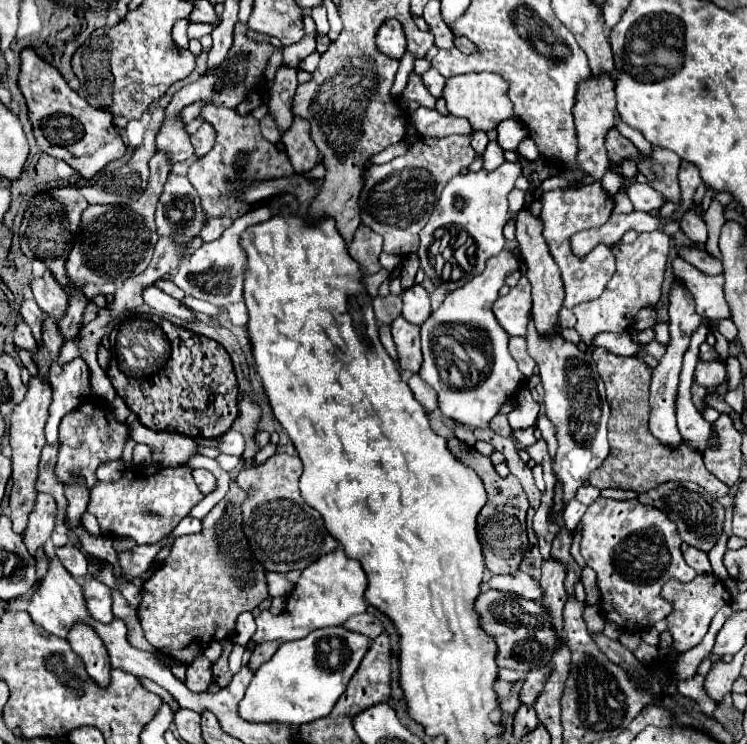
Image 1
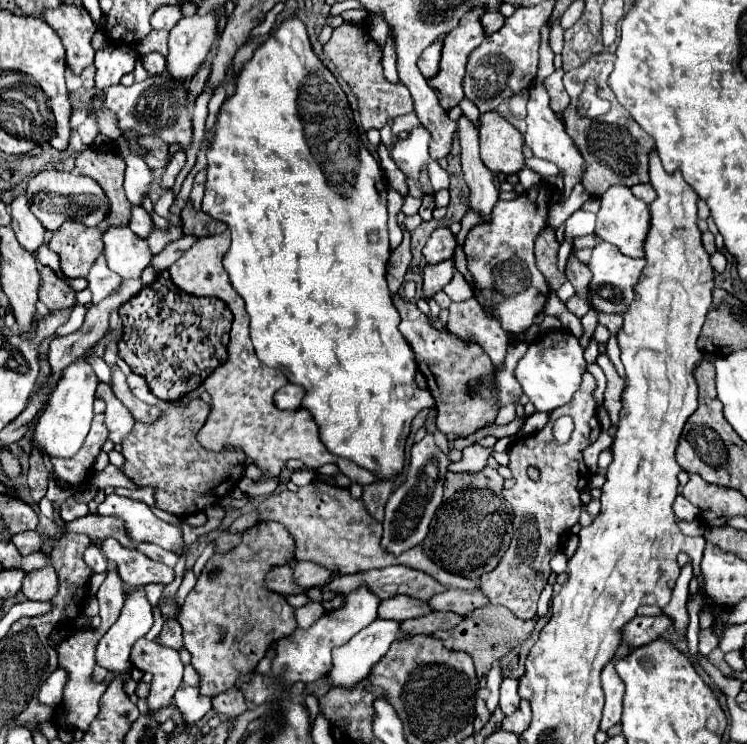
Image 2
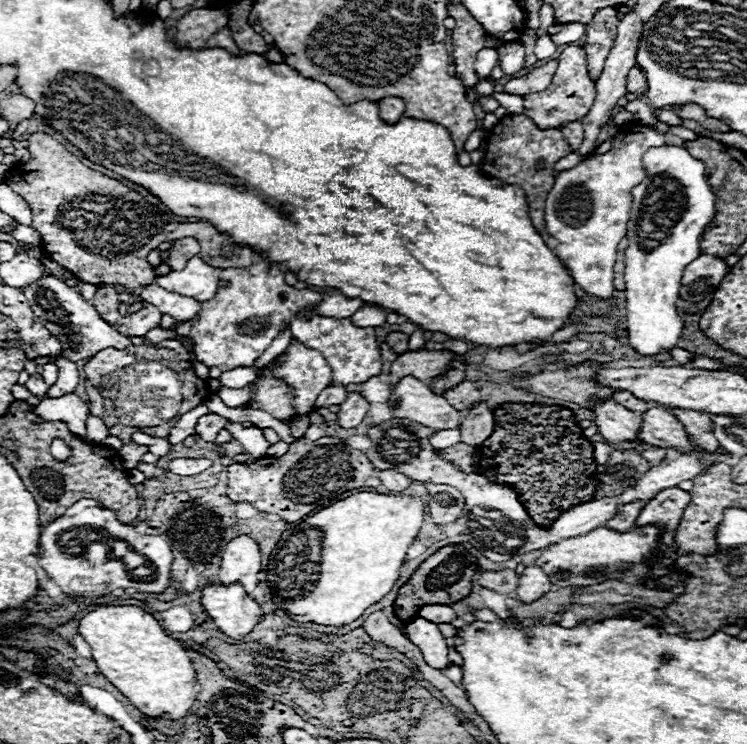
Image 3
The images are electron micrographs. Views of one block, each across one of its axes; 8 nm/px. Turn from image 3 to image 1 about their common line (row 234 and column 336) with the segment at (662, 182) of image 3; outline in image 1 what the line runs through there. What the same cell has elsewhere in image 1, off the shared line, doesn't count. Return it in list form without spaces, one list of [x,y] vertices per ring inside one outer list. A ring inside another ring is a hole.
[[[342,626],[314,630],[306,638],[282,644],[272,660],[254,674],[240,702],[240,716],[250,722],[288,722],[294,726],[328,716],[368,648],[370,638]]]

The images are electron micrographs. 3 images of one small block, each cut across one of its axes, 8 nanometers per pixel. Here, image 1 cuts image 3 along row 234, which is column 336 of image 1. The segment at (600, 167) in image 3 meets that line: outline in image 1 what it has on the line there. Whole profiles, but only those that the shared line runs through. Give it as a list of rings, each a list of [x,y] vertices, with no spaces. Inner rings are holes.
[[[342,548],[322,556],[320,560],[316,560],[314,564],[310,564],[298,584],[294,594],[294,602],[290,606],[290,600],[286,602],[286,610],[278,616],[272,616],[268,610],[264,610],[258,618],[256,618],[256,634],[252,636],[252,640],[256,644],[268,642],[268,640],[298,640],[308,636],[312,630],[318,628],[326,628],[326,626],[340,626],[344,624],[350,616],[354,614],[362,614],[368,610],[368,604],[364,600],[364,590],[368,586],[366,574],[362,570],[362,566],[358,564],[358,560],[352,560],[344,554]]]

